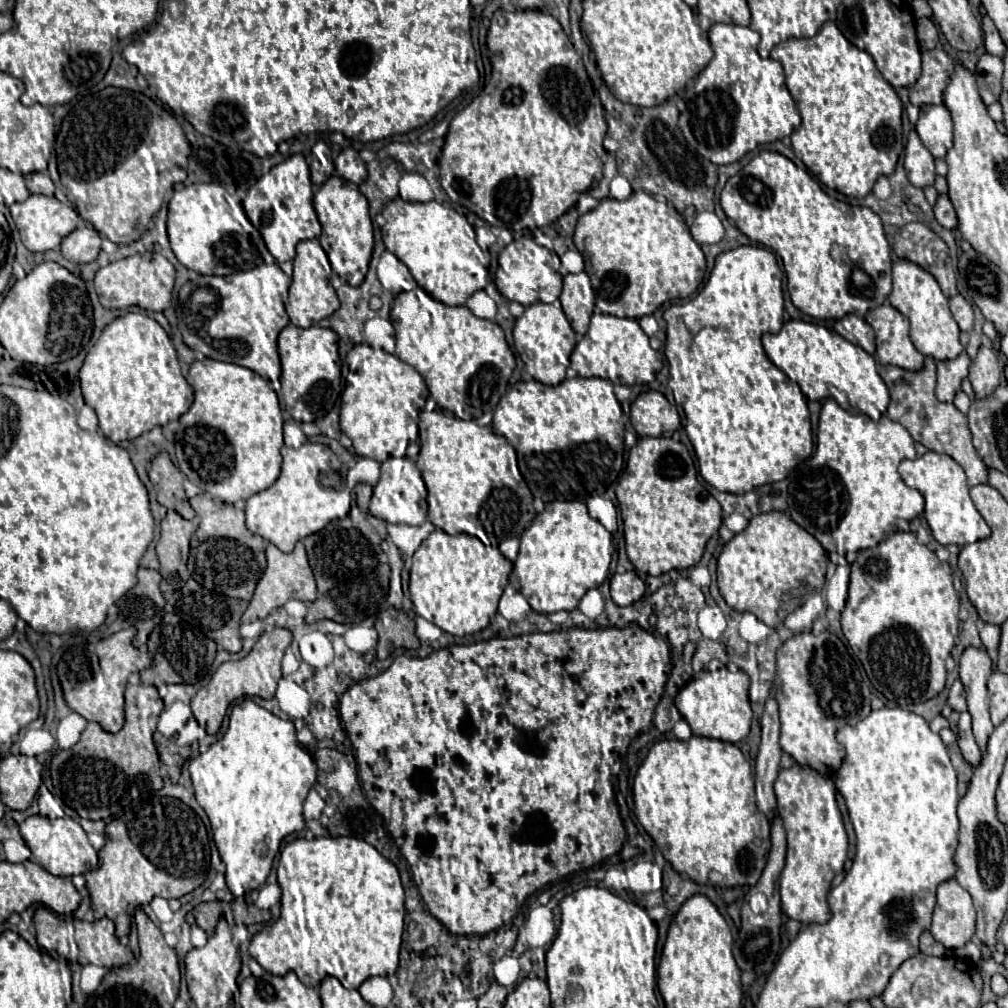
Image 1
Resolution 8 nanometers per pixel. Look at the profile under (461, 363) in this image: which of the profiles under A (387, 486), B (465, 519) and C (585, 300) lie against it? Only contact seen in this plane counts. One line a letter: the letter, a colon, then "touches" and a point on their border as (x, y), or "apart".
A: apart
B: touches (454, 415)
C: apart

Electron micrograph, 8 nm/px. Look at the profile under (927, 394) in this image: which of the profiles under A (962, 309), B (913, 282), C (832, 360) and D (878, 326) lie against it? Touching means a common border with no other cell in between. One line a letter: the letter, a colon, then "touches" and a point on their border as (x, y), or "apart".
A: apart
B: touches (931, 357)
C: touches (886, 386)
D: touches (902, 367)

